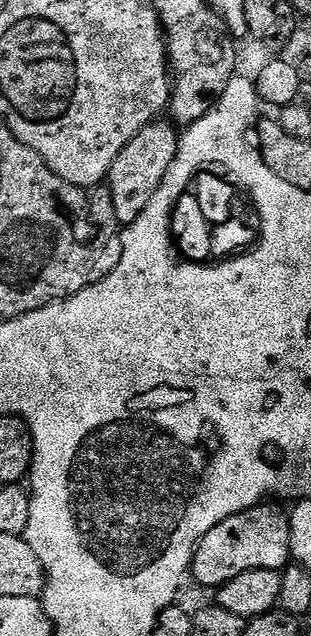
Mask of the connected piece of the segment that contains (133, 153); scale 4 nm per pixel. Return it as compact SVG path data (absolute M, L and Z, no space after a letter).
M155 121L140 129L140 133L136 133L136 137L132 137L132 141L128 141L124 149L120 149L120 157L116 157L112 165L108 176L108 190L112 197L112 209L116 209L119 224L134 223L136 217L144 213L156 189L160 189L172 161L176 161L180 138L179 128L173 122L162 122Z

